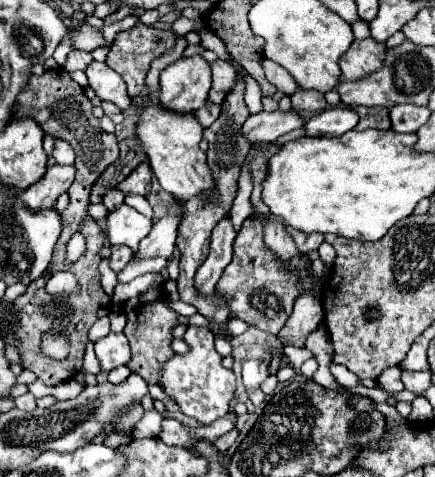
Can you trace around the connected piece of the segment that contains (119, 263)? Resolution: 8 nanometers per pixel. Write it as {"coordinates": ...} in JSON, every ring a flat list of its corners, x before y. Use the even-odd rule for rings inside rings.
{"coordinates":[[112,245,112,257,110,257,110,267,118,273,132,257,132,251,126,245]]}

